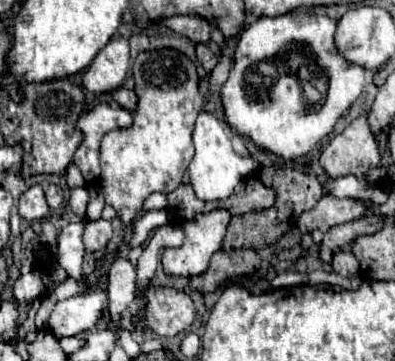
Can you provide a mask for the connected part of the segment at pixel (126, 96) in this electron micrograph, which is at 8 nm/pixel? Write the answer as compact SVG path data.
M122 86L122 88L116 88L116 90L110 92L110 94L112 94L112 98L114 98L122 108L126 108L126 110L130 110L130 112L136 108L136 100L138 100L138 98L136 98L136 94L134 94L132 90L128 90L128 88Z

